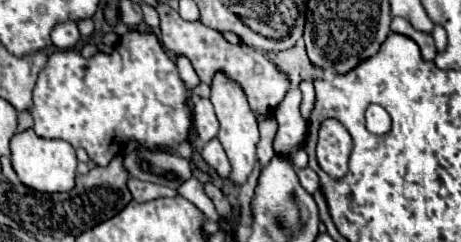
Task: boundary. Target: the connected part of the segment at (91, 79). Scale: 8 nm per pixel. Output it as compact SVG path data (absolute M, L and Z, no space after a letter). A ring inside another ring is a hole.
M128 29L118 47L112 53L98 51L90 59L84 59L76 49L58 49L48 57L46 67L40 71L34 97L32 97L32 117L34 131L44 139L64 139L74 149L86 149L88 157L96 165L108 165L128 141L136 141L146 149L176 149L180 143L190 139L192 113L188 99L192 95L210 97L210 87L198 83L194 89L188 89L180 79L178 67L172 57L164 51L160 39L152 31Z

